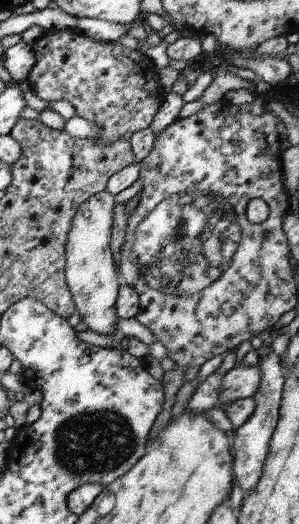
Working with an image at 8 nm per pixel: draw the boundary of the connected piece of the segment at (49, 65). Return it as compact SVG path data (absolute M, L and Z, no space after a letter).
M77 29L68 31L45 31L32 45L35 52L35 64L28 74L27 83L36 96L46 102L67 100L72 104L76 115L88 122L94 122L102 128L95 138L102 144L112 144L126 134L148 129L152 118L160 108L162 96L156 82L156 70L150 60L138 52L124 47L120 42L102 42L81 34Z

